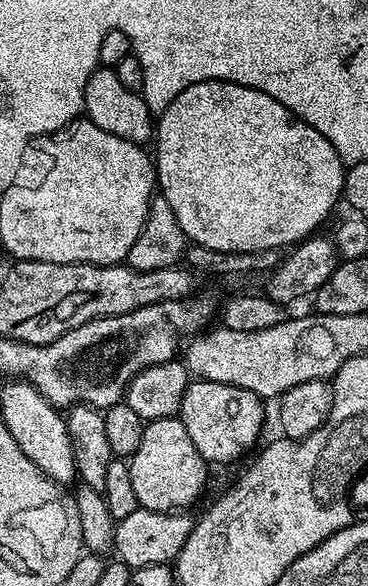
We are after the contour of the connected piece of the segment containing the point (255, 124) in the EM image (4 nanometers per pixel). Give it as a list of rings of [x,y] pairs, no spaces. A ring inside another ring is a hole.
[[[204,81],[187,87],[187,91],[179,91],[175,99],[155,121],[155,185],[160,196],[171,203],[171,211],[175,211],[175,219],[179,219],[179,227],[185,232],[186,238],[194,245],[202,245],[212,251],[219,252],[257,252],[267,248],[293,247],[298,243],[314,236],[317,229],[329,217],[329,212],[336,207],[337,201],[342,200],[345,191],[346,166],[339,159],[335,147],[315,131],[307,123],[303,123],[283,103],[271,99],[271,95],[263,95],[263,91],[255,91],[246,85],[230,81]]]

